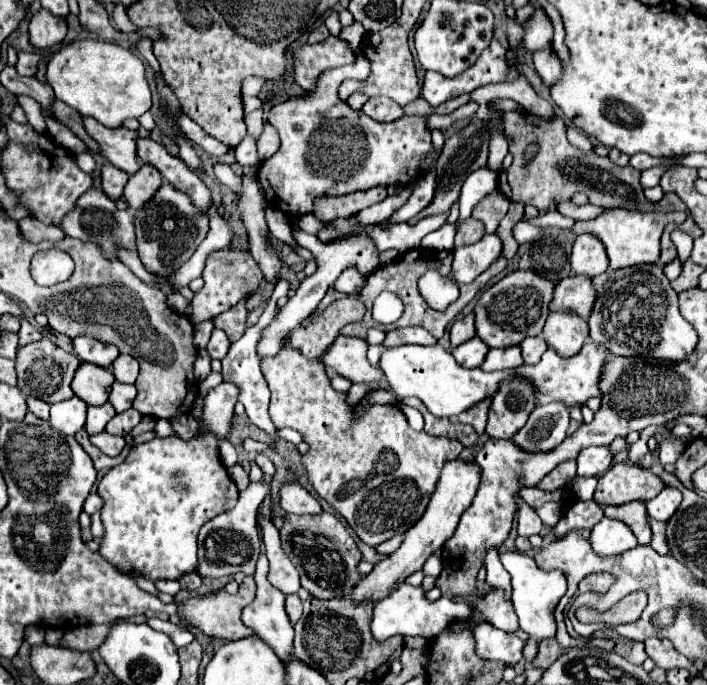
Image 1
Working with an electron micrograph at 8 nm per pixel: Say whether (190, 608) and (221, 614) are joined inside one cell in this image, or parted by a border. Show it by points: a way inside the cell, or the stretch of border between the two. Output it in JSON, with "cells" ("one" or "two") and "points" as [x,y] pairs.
{"cells":"one","points":[[206,611]]}

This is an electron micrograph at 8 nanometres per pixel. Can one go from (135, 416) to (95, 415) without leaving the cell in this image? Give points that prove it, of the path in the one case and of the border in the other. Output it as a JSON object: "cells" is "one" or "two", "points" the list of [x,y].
{"cells":"two","points":[[105,430],[107,423],[109,423],[109,421],[111,421],[111,419],[115,417],[116,413]]}

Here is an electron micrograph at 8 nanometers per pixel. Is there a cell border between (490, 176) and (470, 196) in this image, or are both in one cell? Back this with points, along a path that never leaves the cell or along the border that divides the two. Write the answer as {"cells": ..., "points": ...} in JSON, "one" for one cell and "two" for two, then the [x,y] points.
{"cells":"one","points":[[477,187]]}

